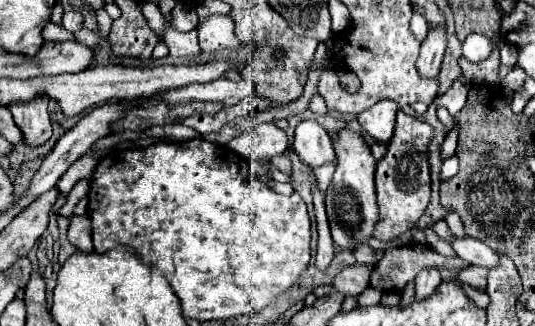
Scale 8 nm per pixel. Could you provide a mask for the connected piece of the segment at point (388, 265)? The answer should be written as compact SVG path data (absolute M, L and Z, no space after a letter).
M409 244L403 248L387 250L383 260L375 266L371 272L369 288L379 292L391 292L391 290L403 290L407 282L415 280L417 272L423 268L451 268L451 270L463 270L469 264L465 264L461 258L445 258L431 250L429 246Z

